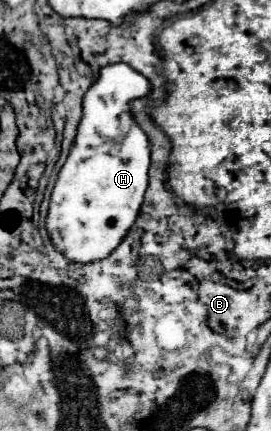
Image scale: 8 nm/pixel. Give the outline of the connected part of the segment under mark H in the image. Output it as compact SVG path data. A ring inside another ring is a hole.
M113 64L101 68L99 80L87 90L83 98L81 126L77 130L77 138L69 152L69 158L57 176L46 218L46 229L54 247L71 262L91 264L113 254L139 216L143 194L147 190L151 150L145 132L137 126L129 112L129 102L147 96L149 88L149 80L127 64Z

